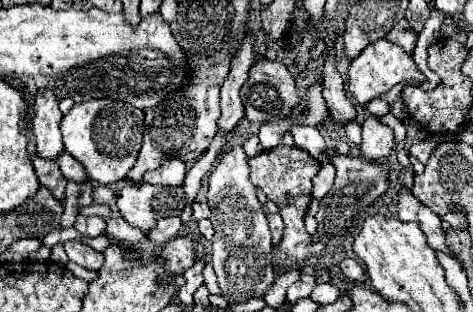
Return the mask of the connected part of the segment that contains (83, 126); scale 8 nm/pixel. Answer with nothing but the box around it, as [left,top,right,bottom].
[61,99,145,185]

